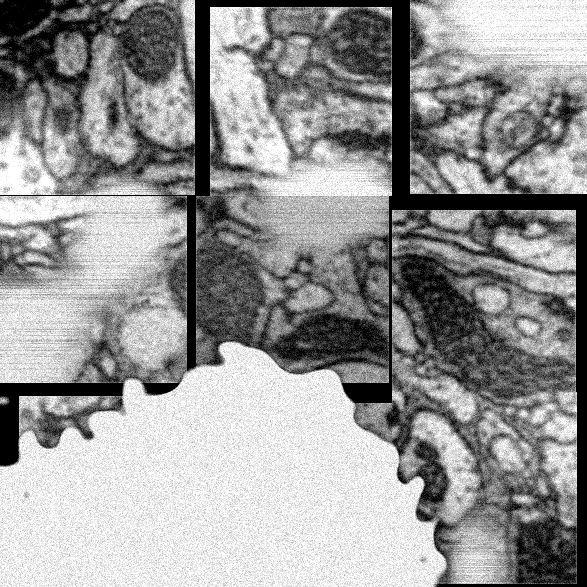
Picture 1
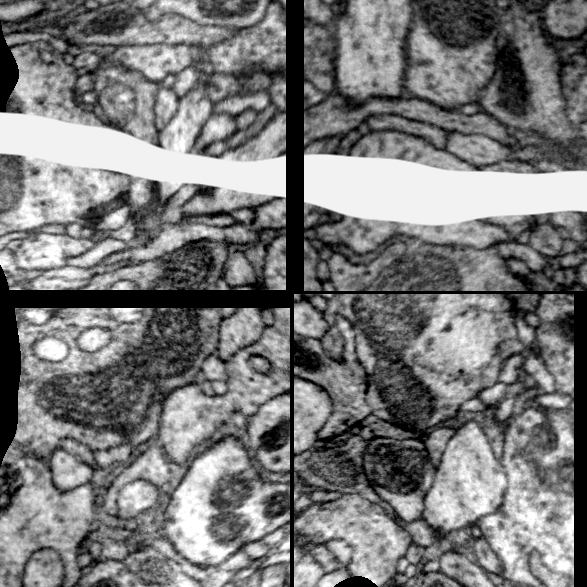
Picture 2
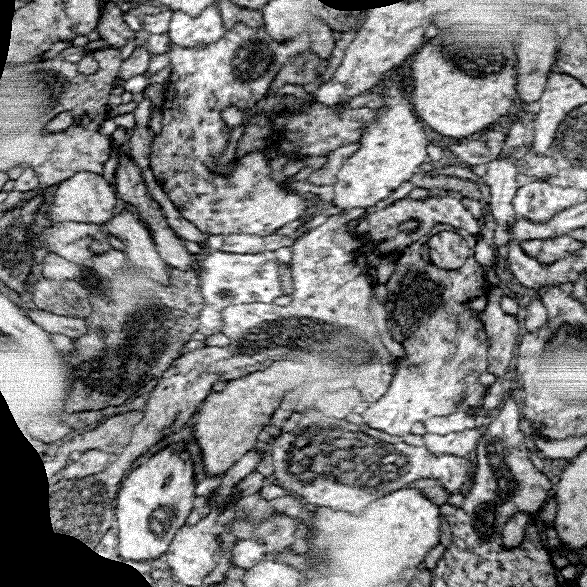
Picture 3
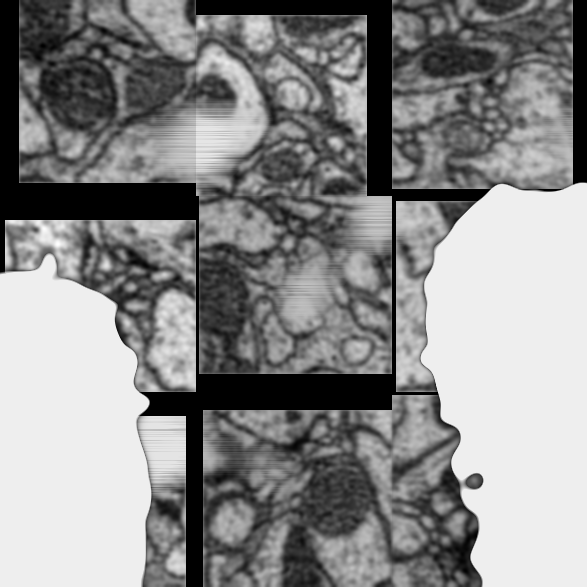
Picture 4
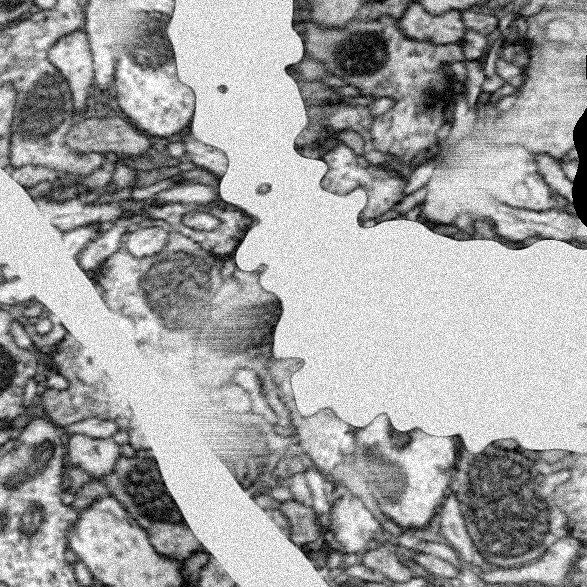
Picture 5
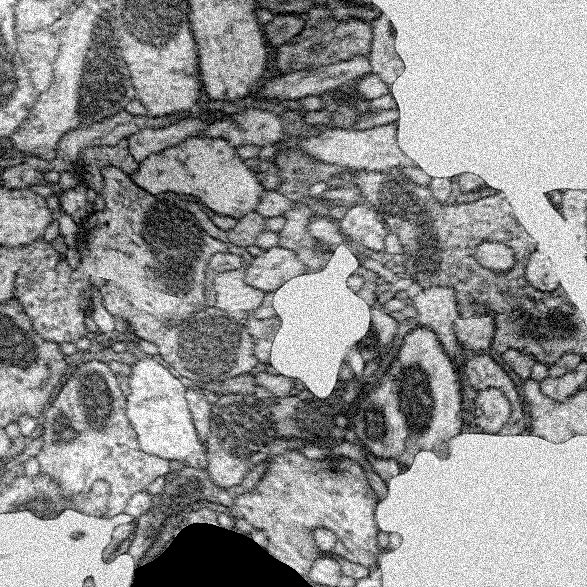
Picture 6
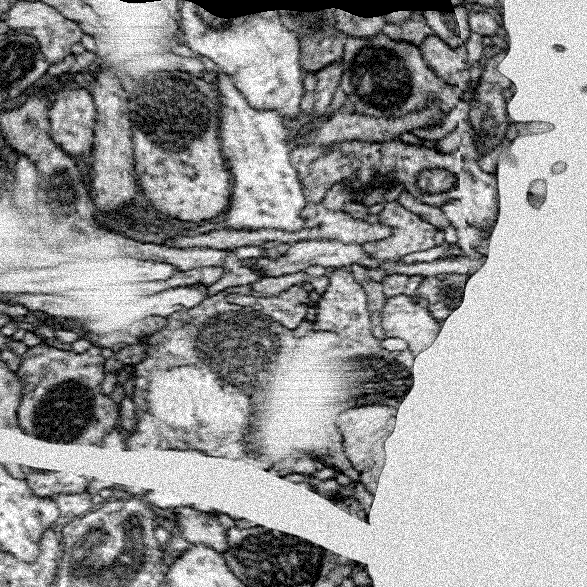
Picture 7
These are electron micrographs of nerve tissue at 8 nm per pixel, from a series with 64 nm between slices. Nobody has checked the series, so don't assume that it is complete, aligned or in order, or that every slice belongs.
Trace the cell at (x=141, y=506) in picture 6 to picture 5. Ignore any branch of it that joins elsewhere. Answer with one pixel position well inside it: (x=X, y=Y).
(x=84, y=576)

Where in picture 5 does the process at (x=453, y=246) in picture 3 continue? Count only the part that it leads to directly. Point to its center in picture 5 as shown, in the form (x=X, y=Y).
(x=148, y=242)

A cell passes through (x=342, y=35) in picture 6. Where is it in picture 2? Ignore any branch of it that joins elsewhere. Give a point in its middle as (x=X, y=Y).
(x=280, y=41)

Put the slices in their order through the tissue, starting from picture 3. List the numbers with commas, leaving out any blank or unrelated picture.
3, 5, 7, 1, 2, 4, 6

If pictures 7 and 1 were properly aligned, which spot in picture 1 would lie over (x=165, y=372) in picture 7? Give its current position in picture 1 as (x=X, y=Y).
(x=141, y=311)

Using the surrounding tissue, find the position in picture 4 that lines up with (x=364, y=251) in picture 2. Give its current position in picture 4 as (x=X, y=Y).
(x=251, y=248)

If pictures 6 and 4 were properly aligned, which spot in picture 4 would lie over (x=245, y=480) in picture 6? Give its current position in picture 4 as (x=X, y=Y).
(x=83, y=155)

